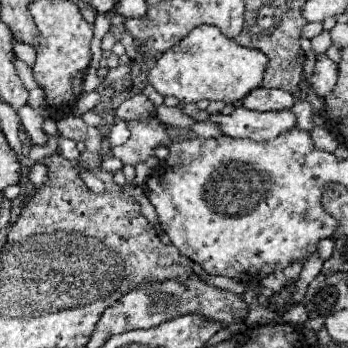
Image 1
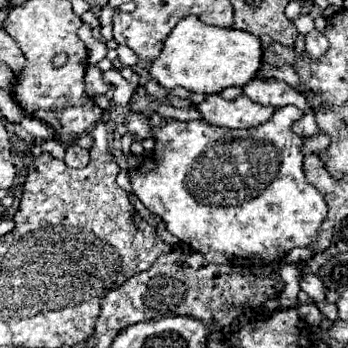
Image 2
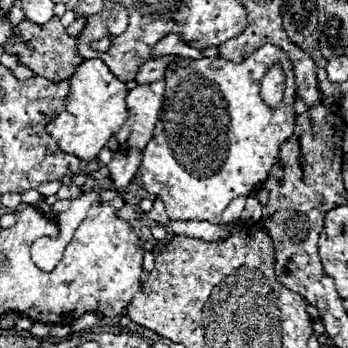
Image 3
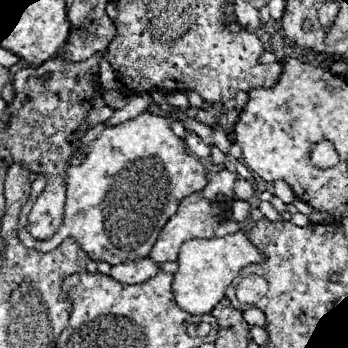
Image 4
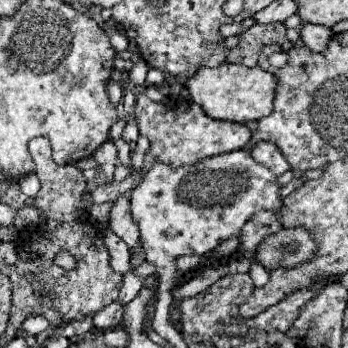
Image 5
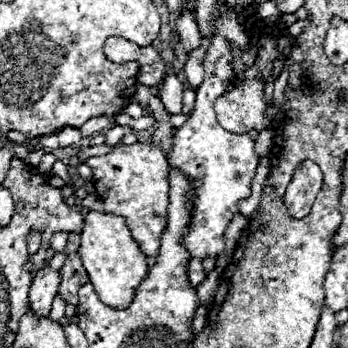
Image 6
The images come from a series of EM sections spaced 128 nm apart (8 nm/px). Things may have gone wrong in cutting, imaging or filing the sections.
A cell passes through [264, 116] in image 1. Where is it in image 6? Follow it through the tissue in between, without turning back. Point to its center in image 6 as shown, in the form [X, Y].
[133, 182]

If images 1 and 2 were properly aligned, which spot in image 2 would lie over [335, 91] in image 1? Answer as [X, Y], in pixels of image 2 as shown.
[330, 71]

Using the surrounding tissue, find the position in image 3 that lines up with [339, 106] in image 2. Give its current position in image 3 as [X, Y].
[172, 1]

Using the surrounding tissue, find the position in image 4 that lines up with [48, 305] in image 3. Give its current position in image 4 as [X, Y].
[341, 107]

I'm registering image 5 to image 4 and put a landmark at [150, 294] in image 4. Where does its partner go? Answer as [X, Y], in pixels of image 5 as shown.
[282, 117]

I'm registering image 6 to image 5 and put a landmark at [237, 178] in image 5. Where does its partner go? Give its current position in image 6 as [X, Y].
[192, 234]

